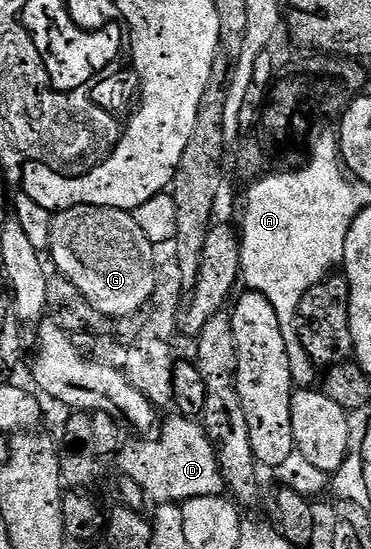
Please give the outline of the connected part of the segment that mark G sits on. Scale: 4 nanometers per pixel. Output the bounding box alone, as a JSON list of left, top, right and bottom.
[48,205,155,319]

